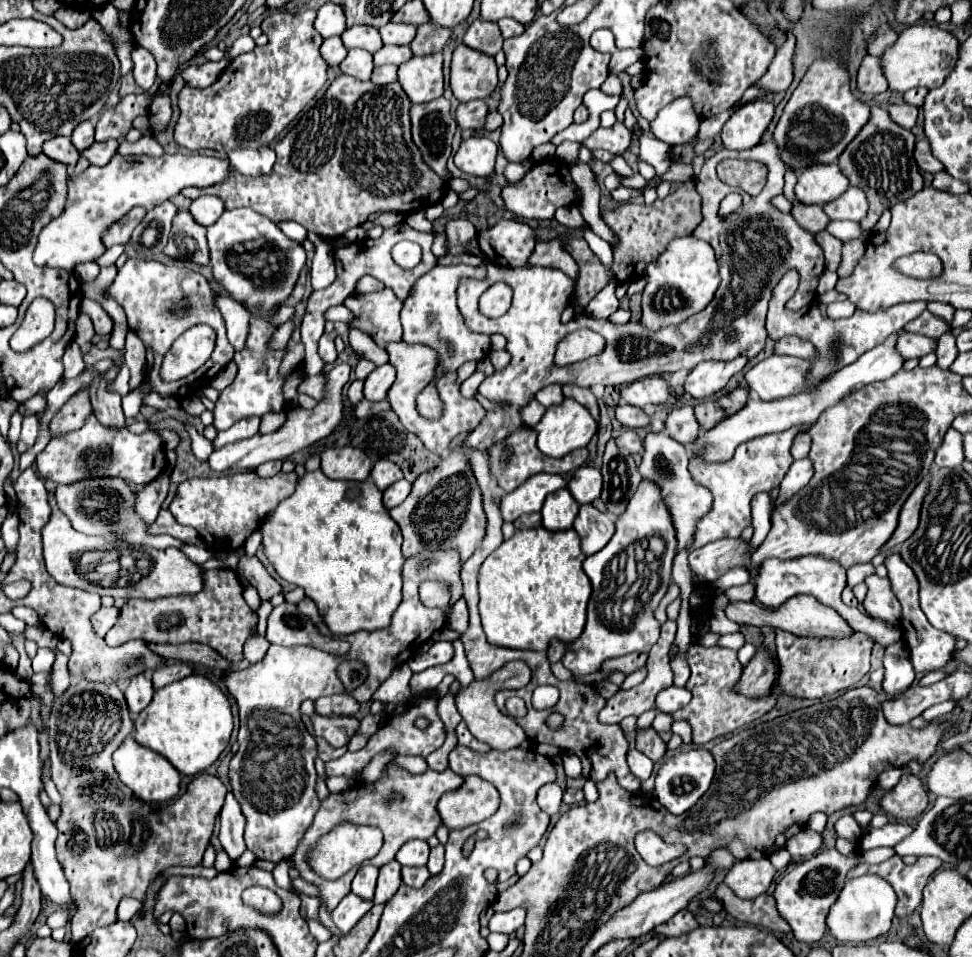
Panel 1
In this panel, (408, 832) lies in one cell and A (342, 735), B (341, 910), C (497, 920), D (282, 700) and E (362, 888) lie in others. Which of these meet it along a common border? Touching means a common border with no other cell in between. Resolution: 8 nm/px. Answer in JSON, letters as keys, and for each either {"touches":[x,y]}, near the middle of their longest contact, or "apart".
{"A":"apart","B":{"touches":[340,901]},"C":"apart","D":{"touches":[300,839]},"E":{"touches":[352,879]}}

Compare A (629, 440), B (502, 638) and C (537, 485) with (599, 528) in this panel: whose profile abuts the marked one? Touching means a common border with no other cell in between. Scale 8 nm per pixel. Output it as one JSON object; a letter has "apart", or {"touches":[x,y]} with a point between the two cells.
{"A":"apart","B":{"touches":[580,541]},"C":"apart"}

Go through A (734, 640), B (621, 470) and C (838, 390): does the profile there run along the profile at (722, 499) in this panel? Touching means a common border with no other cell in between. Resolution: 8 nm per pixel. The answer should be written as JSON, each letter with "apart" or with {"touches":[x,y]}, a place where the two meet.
{"A":"apart","B":"apart","C":{"touches":[742,443]}}

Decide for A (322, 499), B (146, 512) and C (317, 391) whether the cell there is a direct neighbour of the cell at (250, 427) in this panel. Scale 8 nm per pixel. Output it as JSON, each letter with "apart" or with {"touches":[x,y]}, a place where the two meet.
{"A":"apart","B":"apart","C":"apart"}

